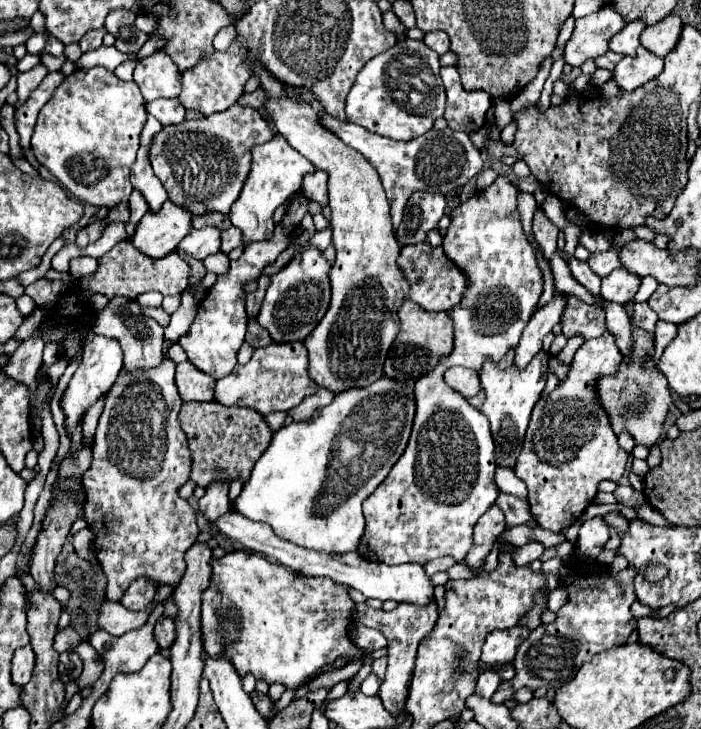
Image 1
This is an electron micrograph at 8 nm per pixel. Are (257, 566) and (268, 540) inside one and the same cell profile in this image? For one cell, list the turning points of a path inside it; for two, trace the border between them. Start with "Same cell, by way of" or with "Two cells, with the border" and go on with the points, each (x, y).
Two cells, with the border (257, 552), (273, 562), (285, 565), (288, 569), (292, 569), (292, 571), (299, 571), (301, 574), (309, 576), (329, 577), (337, 583)

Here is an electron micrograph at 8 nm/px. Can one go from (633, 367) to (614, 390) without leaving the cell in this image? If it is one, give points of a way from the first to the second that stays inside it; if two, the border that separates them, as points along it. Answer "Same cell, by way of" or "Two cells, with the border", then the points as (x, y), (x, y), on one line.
Same cell, by way of (622, 377)

